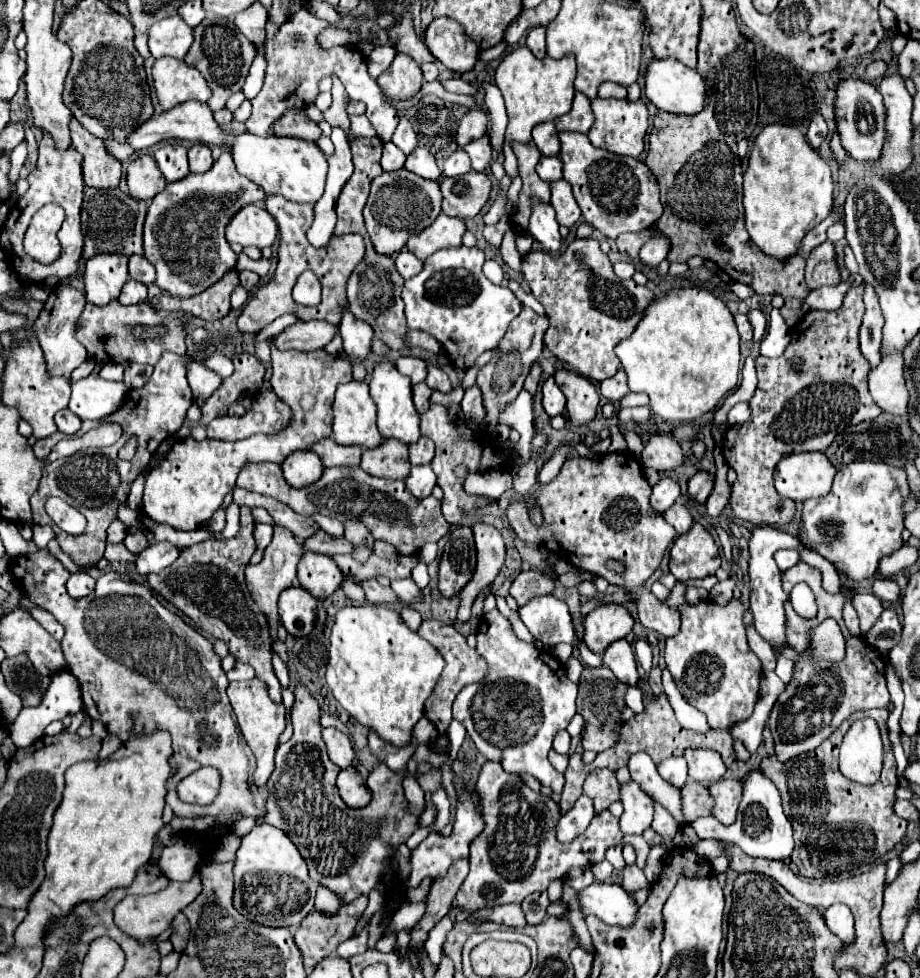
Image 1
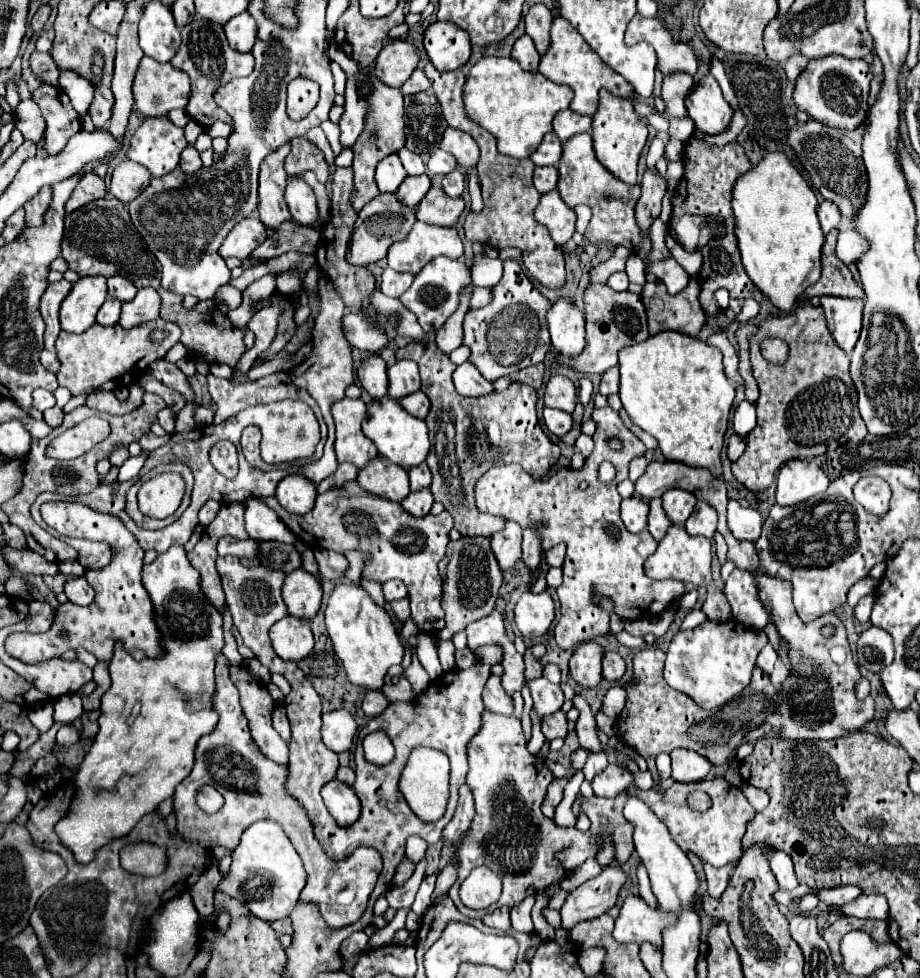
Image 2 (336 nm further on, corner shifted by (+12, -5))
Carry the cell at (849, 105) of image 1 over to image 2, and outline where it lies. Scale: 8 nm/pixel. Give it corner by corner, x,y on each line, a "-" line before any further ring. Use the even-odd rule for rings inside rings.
828,55
824,59
810,59
804,73
796,79
794,101
796,107
830,127
854,129
866,119
868,91
870,91
872,71
864,59
844,59
842,55

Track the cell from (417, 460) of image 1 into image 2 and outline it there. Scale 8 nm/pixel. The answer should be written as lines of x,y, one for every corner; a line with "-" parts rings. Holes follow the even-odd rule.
426,463
412,467
408,473
410,473
410,491
420,491
420,489
430,487
432,475
430,475
430,469

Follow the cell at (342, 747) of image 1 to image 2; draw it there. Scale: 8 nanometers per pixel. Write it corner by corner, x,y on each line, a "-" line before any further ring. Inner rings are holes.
336,709
336,711
324,713
322,719
324,719
324,725
322,725
324,745
334,753
348,751
358,731
358,725
352,719
352,715
346,709

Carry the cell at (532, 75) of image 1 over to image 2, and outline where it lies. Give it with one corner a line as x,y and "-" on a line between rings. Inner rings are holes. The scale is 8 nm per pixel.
484,57
472,69
464,85
464,109
466,115
490,131
498,141
498,151
524,159
544,139
544,133
552,131
552,119
558,111
568,109
572,101
572,89
552,83
540,73
524,71
512,57

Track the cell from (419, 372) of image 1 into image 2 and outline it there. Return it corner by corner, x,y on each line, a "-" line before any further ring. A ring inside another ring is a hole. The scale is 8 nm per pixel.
398,361
388,369
390,379
390,391
388,395
392,399
402,399
410,393
416,393
420,389
420,375
418,375
418,363
416,361

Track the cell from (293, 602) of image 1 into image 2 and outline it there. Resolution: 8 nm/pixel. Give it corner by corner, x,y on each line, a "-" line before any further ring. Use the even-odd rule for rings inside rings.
286,615
276,621
270,631
272,647
284,661
300,661
308,657
314,649
314,637
310,623
306,619
296,619

